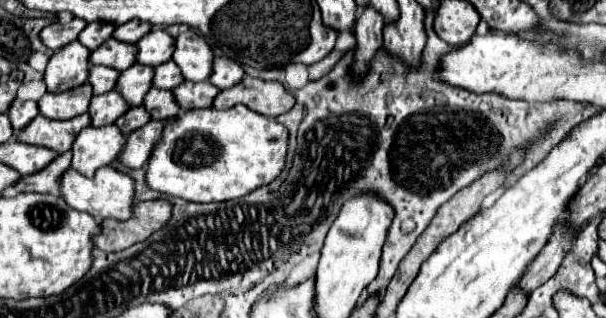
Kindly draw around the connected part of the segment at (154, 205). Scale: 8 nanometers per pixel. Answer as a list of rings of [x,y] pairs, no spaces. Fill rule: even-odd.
[[[164,199],[136,203],[128,221],[104,219],[100,225],[102,231],[92,237],[92,243],[96,249],[102,249],[106,253],[128,249],[130,245],[146,239],[150,233],[162,227],[170,219],[170,211],[172,203]]]

